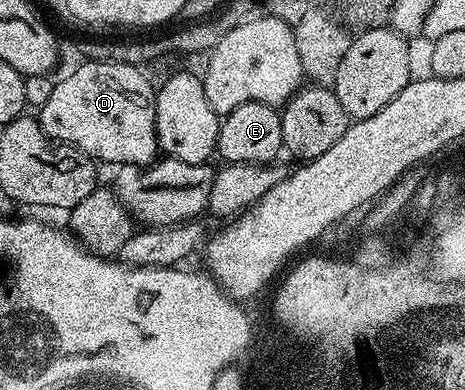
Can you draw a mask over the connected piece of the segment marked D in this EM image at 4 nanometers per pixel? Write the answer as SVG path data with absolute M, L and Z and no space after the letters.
M81 62L78 70L70 73L70 77L55 80L54 93L50 93L46 105L38 108L40 128L51 139L58 139L61 143L77 147L81 153L89 155L93 161L99 161L101 164L102 162L112 163L111 165L129 163L147 167L157 158L160 146L156 140L154 121L156 108L154 83L151 83L140 71L143 70L134 63Z

